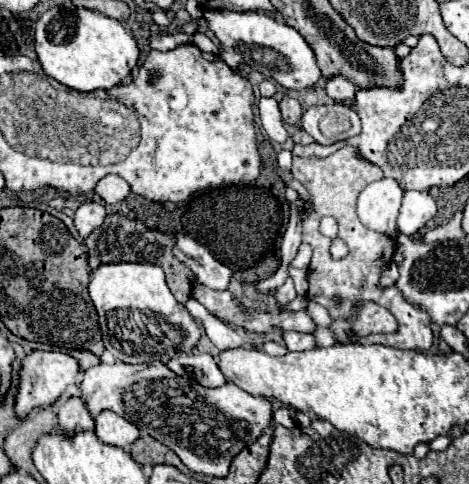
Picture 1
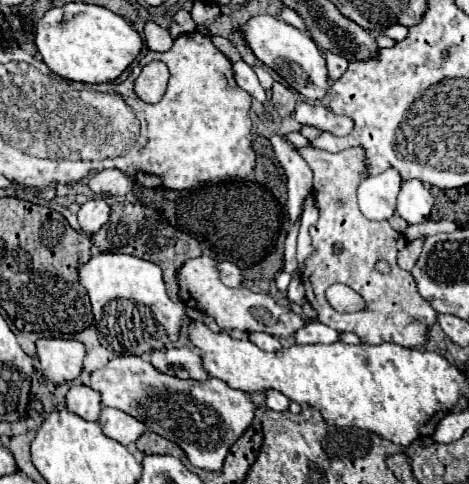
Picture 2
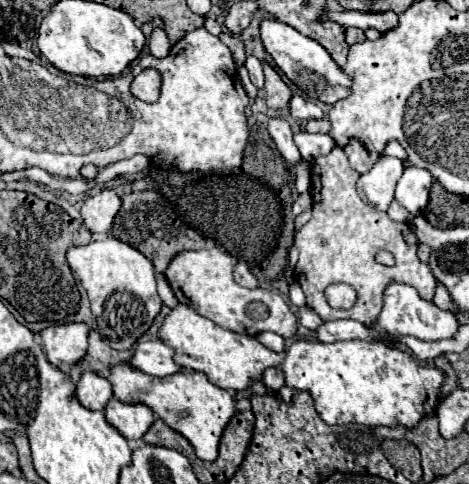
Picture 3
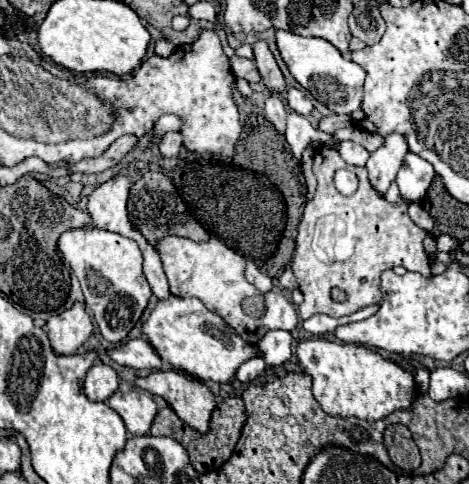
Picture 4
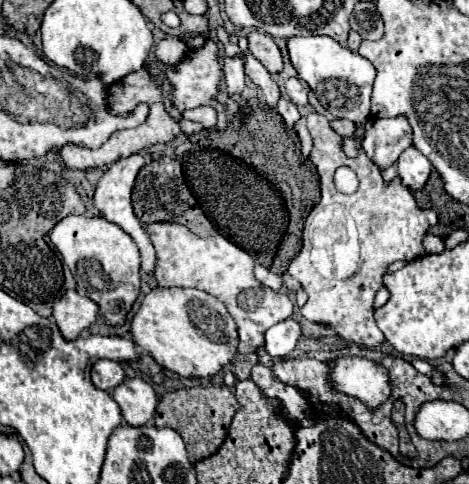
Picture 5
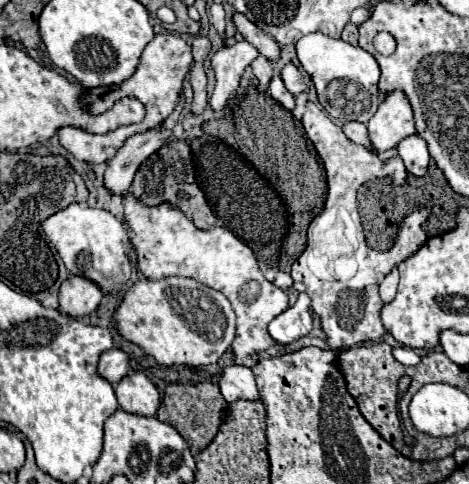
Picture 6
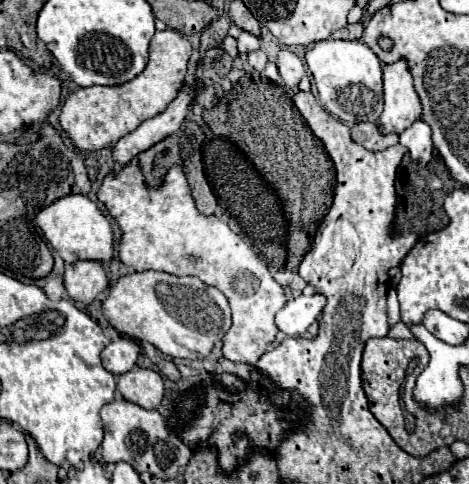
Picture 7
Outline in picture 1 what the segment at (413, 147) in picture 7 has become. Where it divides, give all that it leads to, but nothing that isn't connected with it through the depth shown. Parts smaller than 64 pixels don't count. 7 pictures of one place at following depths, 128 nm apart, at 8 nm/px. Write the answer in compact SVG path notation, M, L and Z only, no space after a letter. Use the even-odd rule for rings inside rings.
M404 192L400 216L398 216L398 230L406 236L418 234L418 230L432 220L436 214L436 200L428 192Z

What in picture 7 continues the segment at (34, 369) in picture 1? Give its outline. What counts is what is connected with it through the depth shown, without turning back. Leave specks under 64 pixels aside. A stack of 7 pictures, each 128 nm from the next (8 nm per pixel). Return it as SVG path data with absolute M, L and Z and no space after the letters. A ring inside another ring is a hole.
M78 260L76 264L68 264L64 272L64 288L68 298L82 306L90 306L96 296L108 288L106 274L106 268L92 260Z

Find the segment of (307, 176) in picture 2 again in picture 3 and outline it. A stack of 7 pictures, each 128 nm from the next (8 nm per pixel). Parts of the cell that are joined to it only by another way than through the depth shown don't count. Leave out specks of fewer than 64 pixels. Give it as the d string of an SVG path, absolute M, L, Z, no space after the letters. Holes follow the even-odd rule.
M270 118L270 122L268 122L268 132L270 132L276 148L280 150L282 158L284 158L288 164L296 166L298 162L306 162L306 160L300 156L296 144L294 144L294 140L292 140L290 124L288 124L284 118Z

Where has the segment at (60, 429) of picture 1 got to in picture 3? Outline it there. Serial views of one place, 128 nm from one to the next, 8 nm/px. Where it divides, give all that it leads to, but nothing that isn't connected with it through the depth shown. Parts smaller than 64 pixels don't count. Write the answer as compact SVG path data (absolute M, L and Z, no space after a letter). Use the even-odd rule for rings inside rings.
M84 372L80 382L76 384L76 398L88 410L104 410L104 406L112 398L112 386L102 376Z

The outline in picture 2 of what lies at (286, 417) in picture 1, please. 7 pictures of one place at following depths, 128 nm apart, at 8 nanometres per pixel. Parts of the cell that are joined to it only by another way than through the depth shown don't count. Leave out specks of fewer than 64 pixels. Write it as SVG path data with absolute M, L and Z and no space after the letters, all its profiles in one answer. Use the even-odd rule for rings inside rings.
M266 392L266 408L268 410L274 410L274 412L284 412L288 410L290 406L290 400L280 394L280 392Z

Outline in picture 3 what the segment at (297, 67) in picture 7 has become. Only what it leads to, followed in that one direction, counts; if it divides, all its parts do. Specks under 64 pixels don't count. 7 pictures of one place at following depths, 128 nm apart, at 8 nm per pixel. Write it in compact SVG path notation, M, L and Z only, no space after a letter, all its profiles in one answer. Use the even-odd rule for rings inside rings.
M294 96L290 102L290 114L296 120L310 120L310 118L322 118L324 112L314 102L304 100L302 96Z

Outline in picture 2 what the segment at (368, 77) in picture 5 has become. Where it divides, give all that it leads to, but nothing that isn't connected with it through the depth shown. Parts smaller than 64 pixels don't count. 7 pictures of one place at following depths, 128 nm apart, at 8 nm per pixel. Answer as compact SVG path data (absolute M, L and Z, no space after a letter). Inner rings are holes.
M252 16L246 24L240 24L232 30L242 32L244 42L250 46L252 54L264 66L268 66L276 74L280 74L296 92L300 92L302 96L312 98L312 100L324 98L324 94L328 92L326 60L324 60L324 54L316 48L314 40L306 32L302 32L274 16Z

